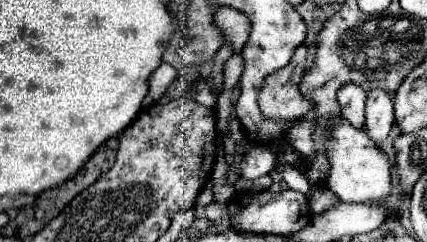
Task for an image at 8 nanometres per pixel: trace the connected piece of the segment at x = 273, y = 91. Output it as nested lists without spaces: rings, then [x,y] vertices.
[[[301,45],[283,69],[263,79],[259,89],[259,109],[265,119],[291,123],[311,111],[311,101],[299,93],[299,81],[305,73],[305,59],[307,47]]]

